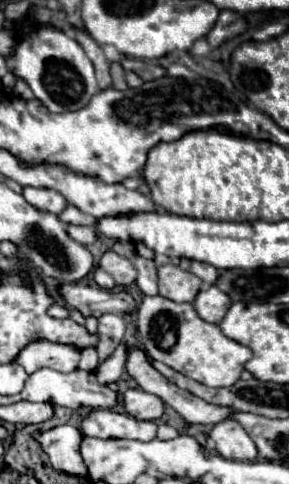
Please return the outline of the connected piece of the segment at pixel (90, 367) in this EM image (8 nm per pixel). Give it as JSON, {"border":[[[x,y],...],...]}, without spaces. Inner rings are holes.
{"border":[[[88,347],[81,350],[79,368],[87,371],[93,371],[97,368],[98,355],[95,347]]]}

